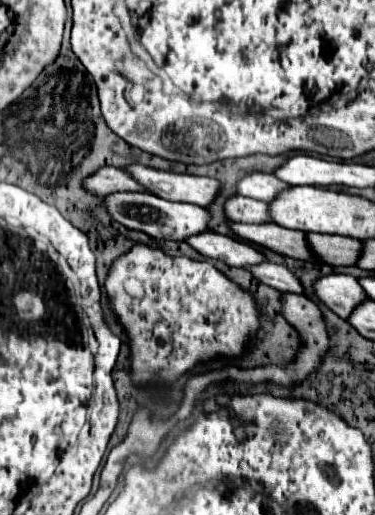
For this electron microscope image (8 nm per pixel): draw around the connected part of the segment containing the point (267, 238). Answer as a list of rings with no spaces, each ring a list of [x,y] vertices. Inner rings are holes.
[[[227,222],[227,226],[243,240],[259,244],[259,246],[279,252],[283,256],[315,262],[315,258],[311,256],[311,250],[307,248],[305,238],[303,238],[305,234],[299,230],[287,230],[287,228],[273,224],[273,222],[265,222],[265,224]]]

